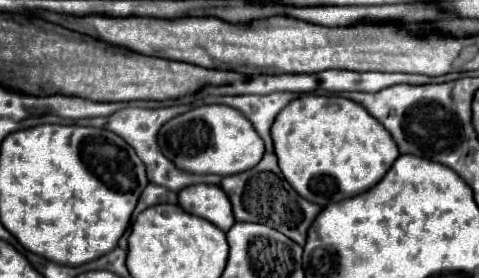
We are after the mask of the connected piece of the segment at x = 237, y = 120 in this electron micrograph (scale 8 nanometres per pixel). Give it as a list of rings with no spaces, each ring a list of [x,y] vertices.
[[[206,104],[174,116],[160,128],[158,146],[176,168],[190,174],[238,174],[254,168],[264,154],[264,142],[252,122],[236,108],[224,104]]]

